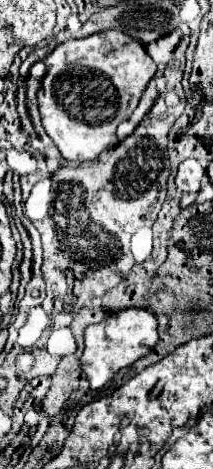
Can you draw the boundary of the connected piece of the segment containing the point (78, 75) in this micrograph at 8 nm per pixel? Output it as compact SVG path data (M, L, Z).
M110 29L110 31L102 31L102 33L94 33L94 35L84 37L84 39L64 41L64 43L60 43L60 45L44 59L44 63L46 63L46 67L48 67L48 73L44 75L44 79L42 79L42 89L38 91L38 109L40 109L40 115L42 115L42 125L44 125L46 133L52 137L52 141L56 143L56 147L60 149L62 157L68 159L68 161L78 161L78 163L98 159L98 157L102 155L102 151L106 151L110 145L114 145L114 141L116 141L116 127L132 115L132 111L138 107L138 101L140 101L140 97L142 97L142 93L144 93L148 81L156 75L156 63L154 63L152 57L146 53L146 47L144 47L140 41L136 41L134 37L130 37L128 33L112 31L112 29Z

